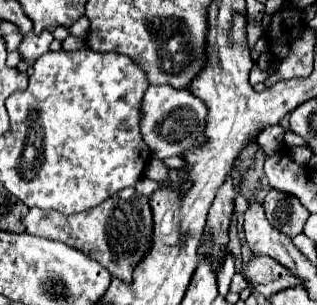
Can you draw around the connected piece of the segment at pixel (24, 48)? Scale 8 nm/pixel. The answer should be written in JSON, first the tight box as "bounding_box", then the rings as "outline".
{"bounding_box":[19,31,53,63],"outline":[[[43,31],[39,35],[29,33],[29,37],[23,37],[23,41],[19,45],[19,53],[21,53],[23,61],[31,63],[31,61],[39,59],[43,53],[49,51],[51,41],[53,41],[53,33],[51,31]]]}

